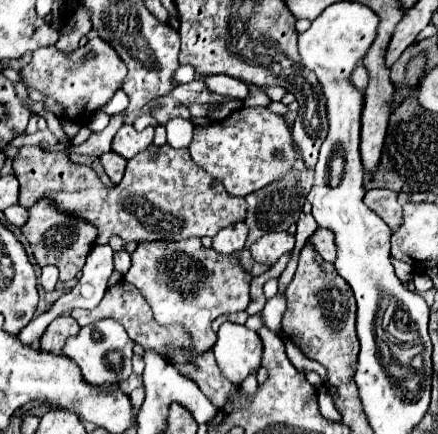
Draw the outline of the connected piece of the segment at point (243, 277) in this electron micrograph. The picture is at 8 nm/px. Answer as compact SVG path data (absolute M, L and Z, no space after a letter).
M201 239L167 243L153 241L139 245L131 255L133 265L125 279L135 285L153 309L157 323L181 323L193 337L193 351L173 349L169 363L181 365L191 361L191 353L205 353L215 345L215 333L211 323L229 313L243 311L249 305L249 281L251 275L243 271L239 263L239 253L219 255L213 249L205 249Z

